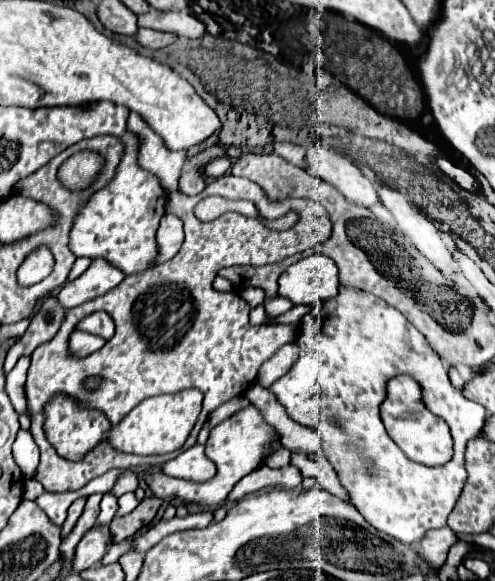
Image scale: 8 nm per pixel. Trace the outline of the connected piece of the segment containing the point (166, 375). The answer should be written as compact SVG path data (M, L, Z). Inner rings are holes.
M221 176L213 182L209 182L205 186L205 190L197 196L185 196L181 192L171 192L167 196L167 204L165 204L167 212L175 212L183 224L185 224L185 242L181 246L181 250L167 262L155 266L153 270L147 270L145 274L133 274L127 276L119 286L121 288L113 288L107 294L93 298L85 304L79 304L75 308L69 310L65 324L61 326L61 330L57 332L49 342L45 342L37 346L35 352L31 354L31 366L27 372L27 381L25 383L25 394L27 400L28 411L31 420L31 434L37 442L37 446L41 448L41 464L37 468L37 474L33 476L35 480L39 480L43 484L43 488L49 492L67 492L75 491L85 486L89 480L105 474L111 468L129 468L129 466L143 466L143 464L163 464L175 456L179 456L181 452L185 452L187 448L191 448L197 442L197 434L201 430L201 426L205 424L207 416L221 406L221 402L227 402L235 396L239 396L241 392L245 392L249 386L253 386L255 376L261 368L263 362L267 362L283 344L293 342L297 338L297 326L291 324L261 324L261 326L253 326L249 322L249 304L235 296L235 292L217 292L213 290L213 278L217 276L217 270L223 266L233 266L233 264L273 264L273 262L281 262L287 256L305 252L309 248L315 248L317 244L321 244L323 240L329 238L331 234L331 222L329 216L325 212L325 208L317 202L311 200L283 200L283 202L269 202L265 198L265 192L253 184L247 178L237 178L237 176ZM207 196L223 196L227 200L251 200L257 210L295 210L299 214L299 220L295 226L291 226L289 230L269 230L259 218L247 218L239 212L225 212L223 216L215 218L213 222L201 222L195 214L193 208L199 200L207 198ZM165 284L171 284L171 290L161 290ZM105 311L115 322L115 336L97 352L93 352L87 358L77 358L75 354L71 354L69 350L69 337L71 332L75 330L75 326L79 324L81 318L93 314L93 312ZM87 376L101 376L103 384L97 392L85 392L83 390L83 378ZM187 388L197 388L205 394L203 400L203 410L199 414L199 420L195 424L195 428L191 430L191 436L187 438L187 442L183 444L183 448L179 448L177 452L165 454L165 456L137 456L137 454L123 454L123 452L115 452L111 446L101 444L97 446L97 450L89 452L89 456L81 462L69 462L61 458L57 454L57 450L49 444L43 424L45 424L45 412L43 408L47 406L45 402L53 400L53 396L57 396L59 392L67 394L69 398L75 398L75 390L83 390L81 398L93 408L99 410L107 416L109 422L119 424L141 400L149 398L149 396L157 396L157 394L173 394L173 392L181 392Z

